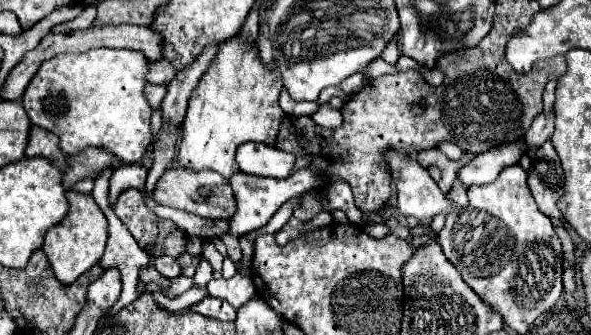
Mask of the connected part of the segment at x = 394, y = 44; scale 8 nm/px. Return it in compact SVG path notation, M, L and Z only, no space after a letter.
M394 37L394 41L390 41L384 51L382 51L382 59L388 61L388 63L396 63L400 57L400 49L398 49L398 39Z

